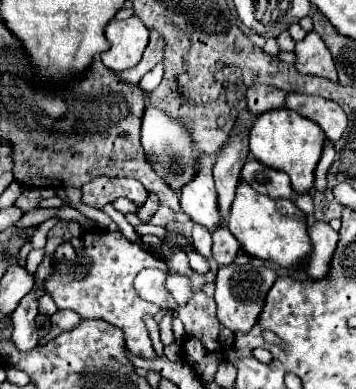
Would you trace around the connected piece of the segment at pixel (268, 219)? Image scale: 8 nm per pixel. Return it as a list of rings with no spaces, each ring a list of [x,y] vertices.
[[[239,182],[235,200],[231,204],[231,214],[227,228],[237,238],[241,250],[253,258],[269,260],[283,268],[303,266],[303,258],[311,254],[311,238],[307,234],[307,216],[301,212],[293,200],[273,200],[257,194],[249,184]]]

